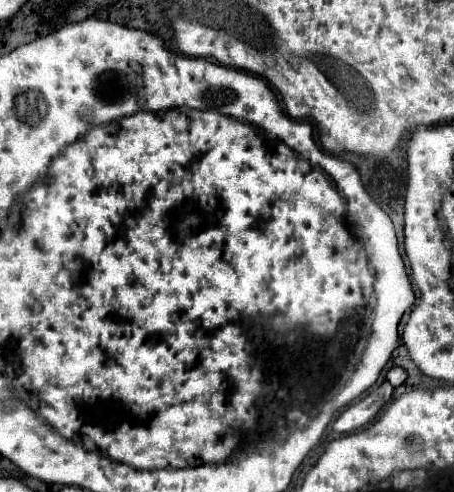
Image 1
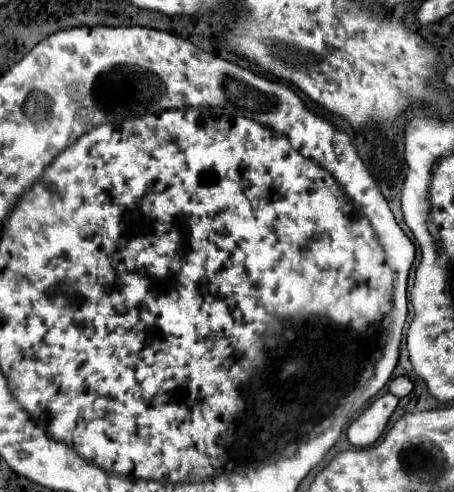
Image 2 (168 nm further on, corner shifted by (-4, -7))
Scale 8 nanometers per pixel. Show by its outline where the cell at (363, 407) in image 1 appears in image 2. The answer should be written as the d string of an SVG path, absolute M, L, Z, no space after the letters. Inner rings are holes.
M385 394L381 398L377 398L347 430L347 438L353 446L357 448L367 448L373 446L381 434L385 432L385 426L391 418L391 414L395 412L399 404L399 398L393 394Z

